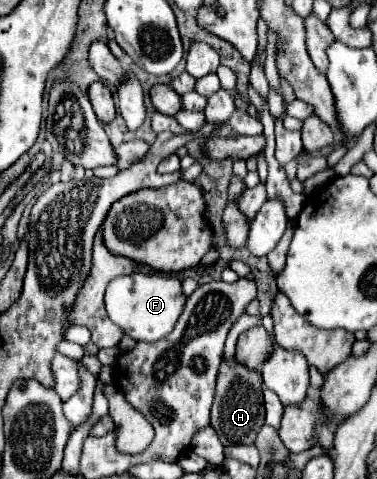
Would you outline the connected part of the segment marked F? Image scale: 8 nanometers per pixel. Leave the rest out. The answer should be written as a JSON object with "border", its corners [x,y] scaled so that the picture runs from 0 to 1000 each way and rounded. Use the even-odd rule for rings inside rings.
{"border":[[[361,568],[345,576],[302,580],[281,601],[281,647],[302,676],[313,676],[329,697],[366,714],[414,714],[451,697],[488,647],[499,618],[483,610],[483,589],[462,576],[414,576]]]}

